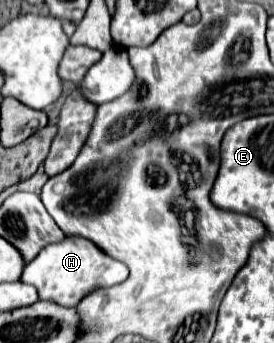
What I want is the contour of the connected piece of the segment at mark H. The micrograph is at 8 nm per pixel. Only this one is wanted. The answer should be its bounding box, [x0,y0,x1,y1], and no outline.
[21,238,129,306]

